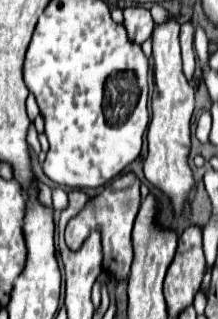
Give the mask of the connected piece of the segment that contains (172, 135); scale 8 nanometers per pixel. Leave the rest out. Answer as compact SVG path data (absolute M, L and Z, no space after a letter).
M170 17L166 23L154 25L152 31L152 61L154 61L154 93L152 93L152 121L148 125L148 157L144 161L144 175L146 179L162 189L170 199L176 211L182 211L184 199L188 195L188 191L194 187L194 177L192 177L192 169L188 165L188 151L190 151L190 117L194 111L194 89L192 85L186 81L184 73L182 73L182 59L180 59L180 45L178 45L178 31L180 31L180 23Z

